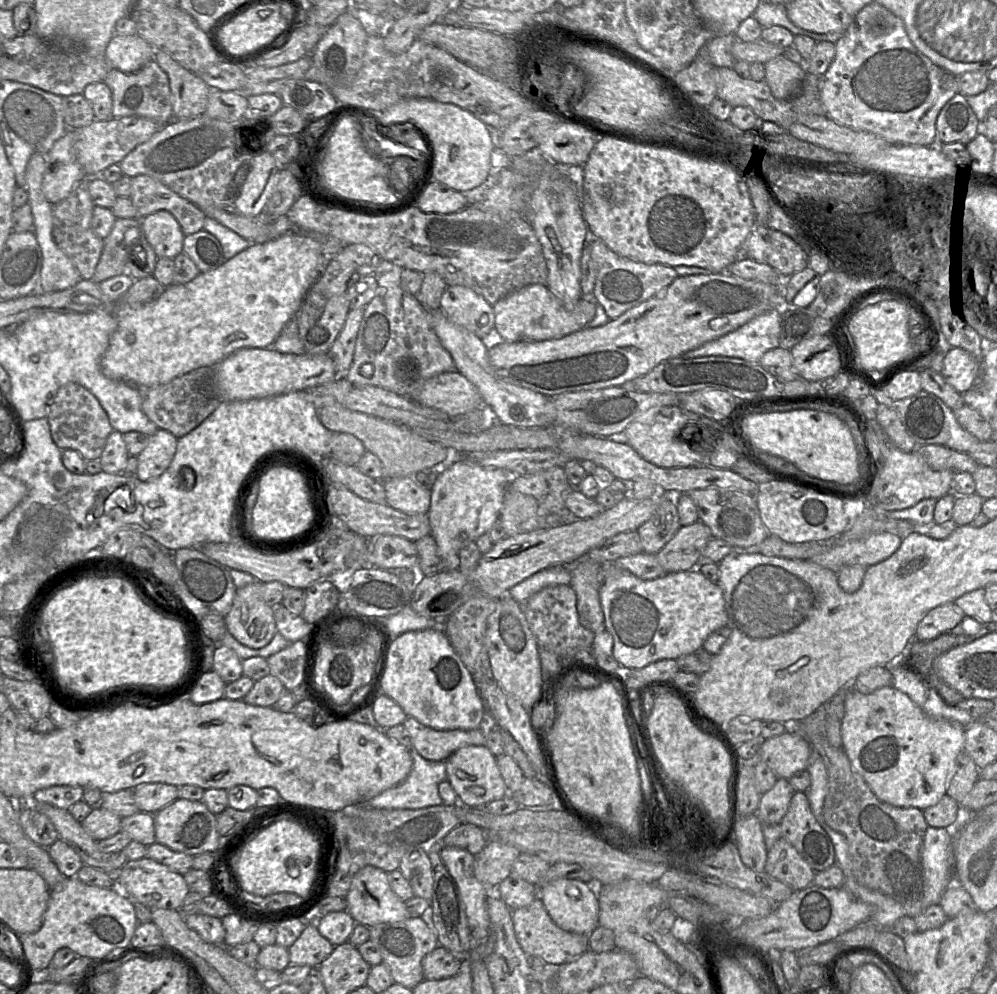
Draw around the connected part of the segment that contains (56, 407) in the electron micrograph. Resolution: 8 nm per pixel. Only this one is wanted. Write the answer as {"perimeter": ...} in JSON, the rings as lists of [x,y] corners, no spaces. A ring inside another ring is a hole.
{"perimeter":[[[68,383],[59,388],[53,397],[47,419],[55,444],[61,450],[77,451],[84,460],[99,459],[108,436],[114,430],[97,398],[77,383]]]}

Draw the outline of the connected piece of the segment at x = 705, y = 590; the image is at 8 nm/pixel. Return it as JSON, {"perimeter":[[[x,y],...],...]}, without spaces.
{"perimeter":[[[608,563],[606,578],[599,589],[605,629],[613,638],[613,656],[622,668],[643,668],[663,659],[696,653],[714,631],[727,626],[723,591],[718,583],[705,578],[697,569],[665,573],[652,580],[642,580],[622,568]]]}

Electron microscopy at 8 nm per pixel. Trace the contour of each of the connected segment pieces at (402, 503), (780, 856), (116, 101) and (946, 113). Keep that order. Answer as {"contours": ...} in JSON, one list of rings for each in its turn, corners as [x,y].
{"contours":[[[[409,476],[385,478],[386,504],[410,514],[427,514],[431,490],[419,487]]],[[[783,837],[768,850],[764,872],[794,891],[812,885],[816,874],[798,851]]],[[[155,59],[133,73],[124,73],[117,69],[110,69],[103,82],[112,93],[113,118],[128,116],[145,117],[160,126],[164,126],[173,120],[169,79]]],[[[961,93],[954,95],[940,110],[936,120],[937,143],[968,144],[978,134],[978,119]]]]}

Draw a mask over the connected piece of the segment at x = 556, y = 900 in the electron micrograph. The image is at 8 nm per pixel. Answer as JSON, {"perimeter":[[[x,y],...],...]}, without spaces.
{"perimeter":[[[559,878],[537,886],[537,897],[543,902],[552,921],[565,931],[589,935],[598,926],[599,903],[595,884]]]}

